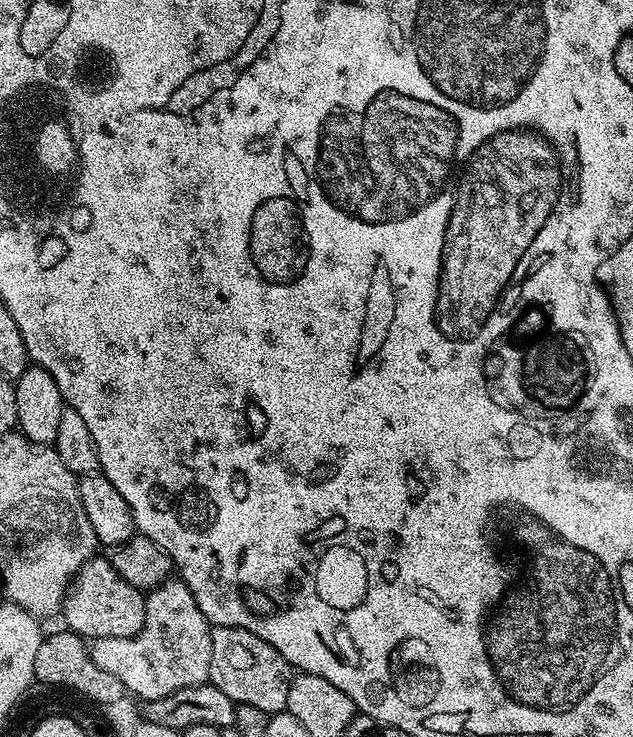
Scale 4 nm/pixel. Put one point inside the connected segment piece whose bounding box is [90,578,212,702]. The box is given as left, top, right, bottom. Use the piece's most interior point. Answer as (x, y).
(172, 651)

